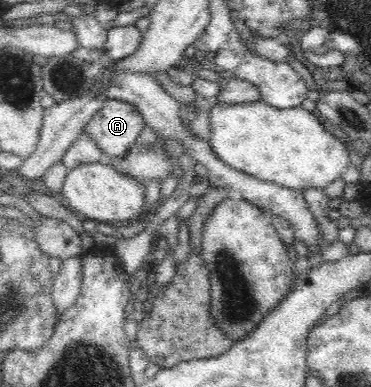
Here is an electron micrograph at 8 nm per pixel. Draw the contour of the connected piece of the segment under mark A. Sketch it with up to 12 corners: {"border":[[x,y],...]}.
{"border":[[108,99],[84,131],[121,159],[146,124],[127,101]]}

